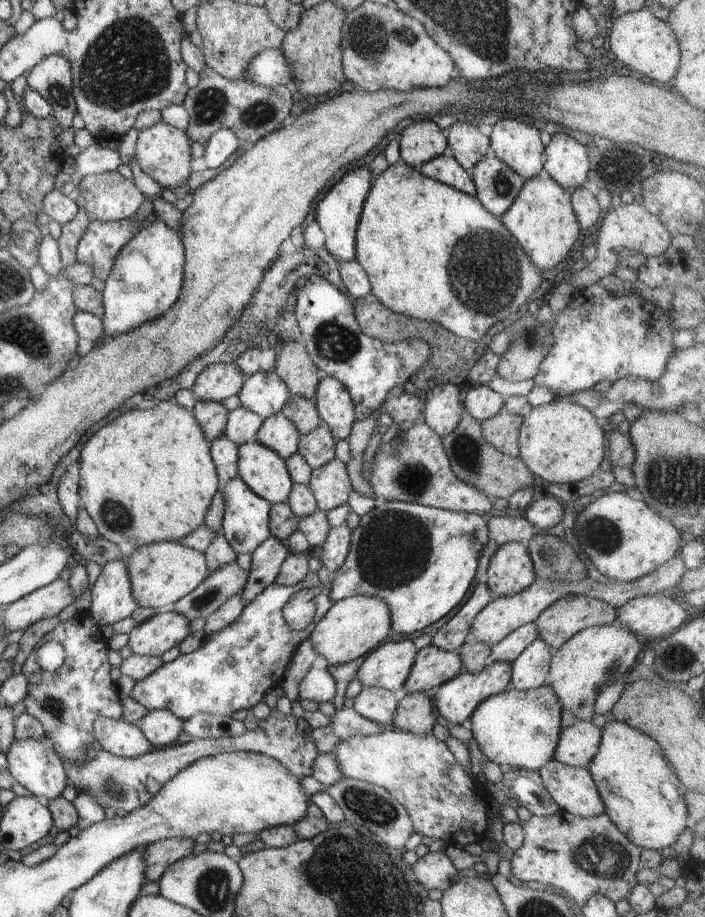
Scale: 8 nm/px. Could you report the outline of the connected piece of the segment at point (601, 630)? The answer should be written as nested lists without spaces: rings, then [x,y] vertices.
[[[607,624],[581,630],[560,645],[550,663],[550,688],[556,692],[561,706],[579,720],[591,720],[594,702],[602,686],[610,686],[620,678],[627,678],[642,657],[643,645],[628,628]]]

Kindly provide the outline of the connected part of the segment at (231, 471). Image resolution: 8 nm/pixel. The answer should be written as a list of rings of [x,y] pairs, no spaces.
[[[224,434],[216,440],[212,440],[210,454],[216,464],[216,472],[221,484],[238,477],[238,446],[228,436]]]

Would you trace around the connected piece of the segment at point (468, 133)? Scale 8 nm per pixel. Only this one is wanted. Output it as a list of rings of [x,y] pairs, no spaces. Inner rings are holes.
[[[457,121],[448,132],[448,153],[469,173],[475,164],[486,157],[490,139],[468,122]]]

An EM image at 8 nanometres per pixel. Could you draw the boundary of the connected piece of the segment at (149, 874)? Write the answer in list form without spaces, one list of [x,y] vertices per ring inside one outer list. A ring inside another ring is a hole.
[[[166,838],[156,840],[144,850],[146,882],[158,882],[168,865],[193,854],[194,838]]]

